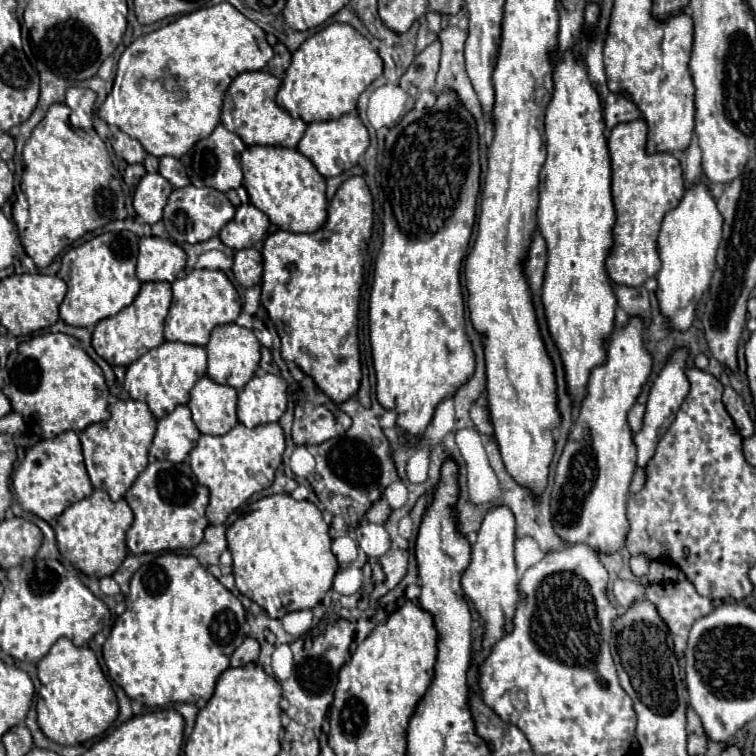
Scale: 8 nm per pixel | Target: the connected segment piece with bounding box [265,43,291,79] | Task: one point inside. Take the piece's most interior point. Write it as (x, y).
(278, 65)

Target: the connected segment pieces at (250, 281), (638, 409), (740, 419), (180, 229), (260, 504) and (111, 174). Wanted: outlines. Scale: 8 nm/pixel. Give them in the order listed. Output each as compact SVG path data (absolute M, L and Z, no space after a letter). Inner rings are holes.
M241 249L235 253L233 259L233 275L235 281L241 287L253 287L261 283L261 273L263 273L263 263L261 263L261 253L259 249Z
M635 403L635 405L629 409L627 421L629 421L629 427L631 427L631 431L633 431L633 433L637 433L637 431L641 429L643 415L645 415L645 405L641 405L641 403Z
M725 387L723 391L723 403L725 403L725 409L727 413L733 417L739 433L743 437L751 437L755 433L755 425L745 409L745 403L743 403L743 397L733 389L733 387Z
M187 185L183 189L173 189L173 193L169 195L165 213L163 213L163 223L167 233L173 237L173 241L177 243L199 243L199 241L207 241L215 235L219 235L221 227L225 223L229 223L235 215L235 207L231 205L231 201L225 197L225 193L217 191L217 189L209 189L209 187L195 187L195 185Z
M287 493L269 495L253 503L251 511L239 517L227 529L227 543L233 555L233 575L239 593L255 601L269 617L281 619L285 613L313 609L323 601L325 593L333 585L333 577L339 569L339 563L331 551L329 525L323 521L323 513L311 501L295 501Z
M55 103L47 109L41 125L33 129L31 137L23 147L23 174L20 180L21 192L17 193L13 203L12 218L16 225L20 242L25 253L37 267L47 267L65 247L83 237L85 233L107 225L107 221L125 219L125 195L121 189L121 181L117 179L117 171L111 163L111 155L97 133L85 133L81 129L71 127L69 123L71 109L65 103Z

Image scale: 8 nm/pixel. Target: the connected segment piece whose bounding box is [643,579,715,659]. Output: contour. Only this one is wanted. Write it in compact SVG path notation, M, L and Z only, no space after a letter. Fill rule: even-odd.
M687 579L649 585L643 599L657 605L657 613L661 613L661 619L667 623L669 633L673 635L677 659L683 657L691 625L705 613L711 613L715 607L713 599L701 597Z

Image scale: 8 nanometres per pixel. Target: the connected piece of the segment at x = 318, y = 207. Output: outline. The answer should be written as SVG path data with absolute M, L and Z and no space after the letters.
M247 147L241 157L241 169L243 169L243 185L249 193L251 203L261 209L271 223L275 223L279 229L293 231L293 233L313 233L317 231L325 219L327 219L327 195L325 195L325 177L315 169L315 165L301 155L297 149L285 149L285 147Z

